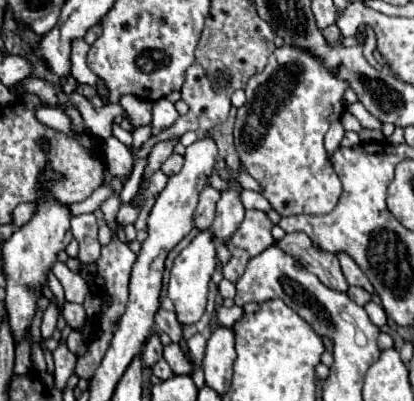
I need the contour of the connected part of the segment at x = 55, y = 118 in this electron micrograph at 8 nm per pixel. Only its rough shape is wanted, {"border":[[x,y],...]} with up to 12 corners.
{"border":[[37,108],[37,118],[55,130],[71,132],[71,120],[65,112]]}

